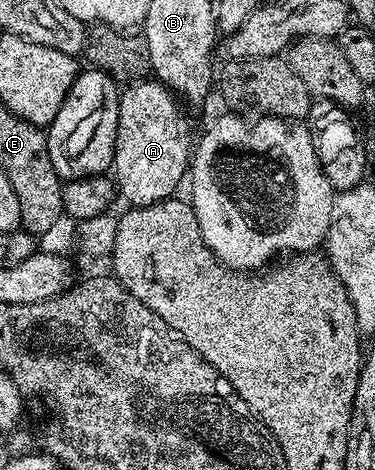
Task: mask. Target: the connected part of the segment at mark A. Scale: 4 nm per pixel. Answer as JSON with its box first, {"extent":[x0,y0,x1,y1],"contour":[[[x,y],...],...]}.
{"extent":[114,78,194,208],"contour":[[[155,78],[137,80],[120,92],[118,106],[118,130],[116,131],[116,159],[114,161],[114,183],[121,197],[125,196],[129,205],[141,208],[154,202],[171,200],[177,195],[176,187],[185,183],[190,172],[190,161],[194,151],[192,128],[179,108],[177,97],[166,85]]]}

